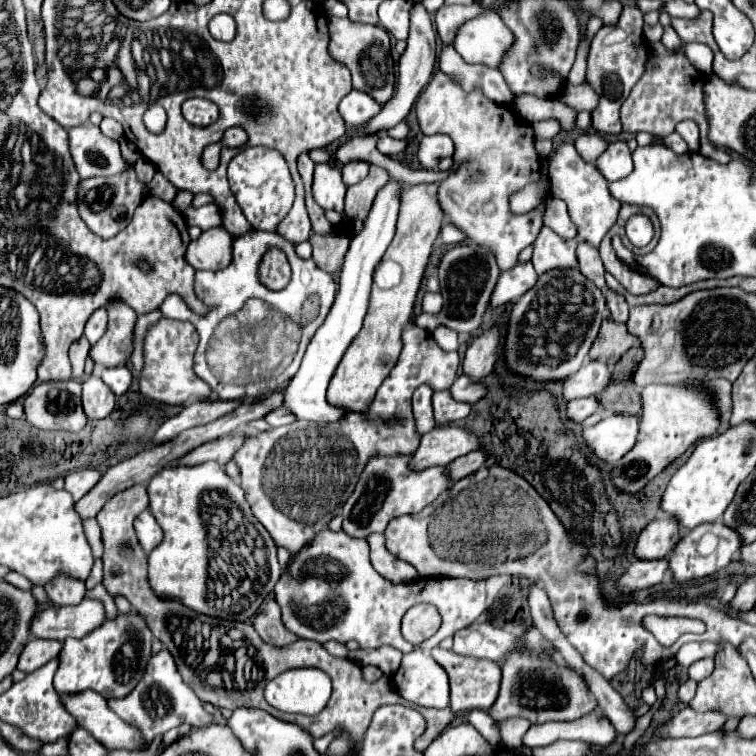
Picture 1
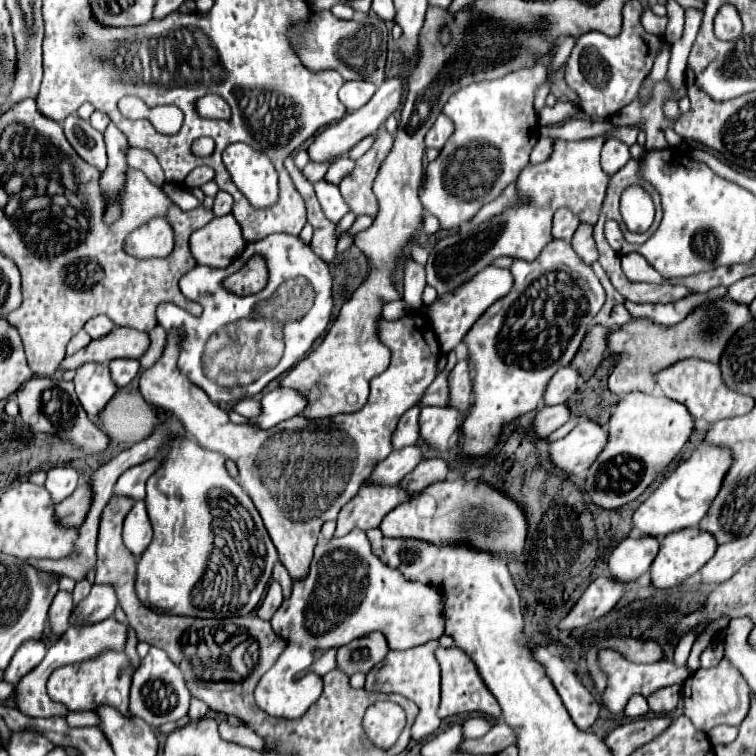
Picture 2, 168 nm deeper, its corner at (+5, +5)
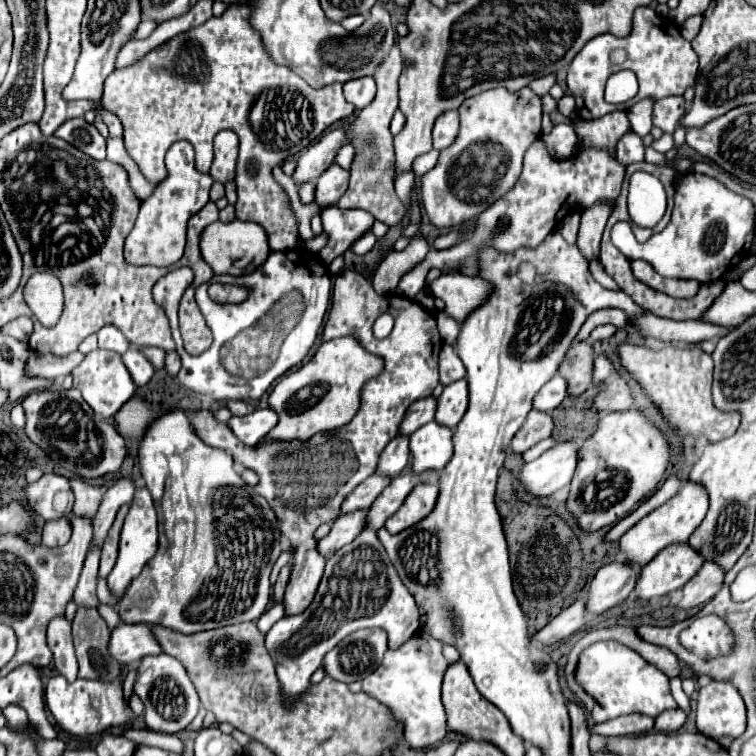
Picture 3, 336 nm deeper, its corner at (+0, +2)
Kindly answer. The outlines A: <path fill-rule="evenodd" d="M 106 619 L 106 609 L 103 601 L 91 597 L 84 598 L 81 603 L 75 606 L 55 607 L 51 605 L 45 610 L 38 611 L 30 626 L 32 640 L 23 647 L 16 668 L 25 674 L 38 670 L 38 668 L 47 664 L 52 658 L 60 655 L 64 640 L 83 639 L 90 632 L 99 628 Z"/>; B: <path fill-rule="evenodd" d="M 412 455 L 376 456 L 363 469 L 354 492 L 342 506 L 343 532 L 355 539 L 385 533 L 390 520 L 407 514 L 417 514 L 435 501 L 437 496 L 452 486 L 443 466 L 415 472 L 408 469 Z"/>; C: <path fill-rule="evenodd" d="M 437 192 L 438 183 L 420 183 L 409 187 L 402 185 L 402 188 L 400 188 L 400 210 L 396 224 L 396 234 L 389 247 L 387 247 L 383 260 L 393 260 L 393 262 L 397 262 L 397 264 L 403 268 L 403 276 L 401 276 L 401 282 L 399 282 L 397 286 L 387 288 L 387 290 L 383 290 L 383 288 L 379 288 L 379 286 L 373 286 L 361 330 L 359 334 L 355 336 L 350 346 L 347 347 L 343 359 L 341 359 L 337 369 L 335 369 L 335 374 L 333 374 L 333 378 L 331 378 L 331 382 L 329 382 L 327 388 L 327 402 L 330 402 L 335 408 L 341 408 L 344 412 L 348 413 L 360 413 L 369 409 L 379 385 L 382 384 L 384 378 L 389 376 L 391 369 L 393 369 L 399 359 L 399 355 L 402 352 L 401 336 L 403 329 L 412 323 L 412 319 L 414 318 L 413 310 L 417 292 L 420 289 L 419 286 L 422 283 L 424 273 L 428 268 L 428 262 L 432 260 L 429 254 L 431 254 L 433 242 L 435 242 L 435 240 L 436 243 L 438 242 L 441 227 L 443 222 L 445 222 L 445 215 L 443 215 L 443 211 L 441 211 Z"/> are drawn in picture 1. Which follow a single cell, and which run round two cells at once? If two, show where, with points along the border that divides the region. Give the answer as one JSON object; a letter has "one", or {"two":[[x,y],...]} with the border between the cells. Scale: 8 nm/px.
{"A":{"two":[[32,637],[56,639],[61,643]]},"B":"one","C":"one"}

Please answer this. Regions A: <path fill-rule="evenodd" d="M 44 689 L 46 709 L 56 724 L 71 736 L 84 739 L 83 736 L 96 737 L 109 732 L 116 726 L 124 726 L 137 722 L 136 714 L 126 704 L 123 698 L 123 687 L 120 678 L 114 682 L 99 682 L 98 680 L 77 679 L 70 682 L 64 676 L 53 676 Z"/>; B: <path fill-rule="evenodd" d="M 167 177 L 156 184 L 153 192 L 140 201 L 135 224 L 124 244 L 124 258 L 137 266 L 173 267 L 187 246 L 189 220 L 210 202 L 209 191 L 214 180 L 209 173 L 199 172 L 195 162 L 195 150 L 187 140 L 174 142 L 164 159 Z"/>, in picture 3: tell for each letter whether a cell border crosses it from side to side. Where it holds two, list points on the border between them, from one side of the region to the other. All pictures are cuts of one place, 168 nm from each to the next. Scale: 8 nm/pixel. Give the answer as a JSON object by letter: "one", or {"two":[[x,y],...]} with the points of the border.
{"A":"one","B":"one"}

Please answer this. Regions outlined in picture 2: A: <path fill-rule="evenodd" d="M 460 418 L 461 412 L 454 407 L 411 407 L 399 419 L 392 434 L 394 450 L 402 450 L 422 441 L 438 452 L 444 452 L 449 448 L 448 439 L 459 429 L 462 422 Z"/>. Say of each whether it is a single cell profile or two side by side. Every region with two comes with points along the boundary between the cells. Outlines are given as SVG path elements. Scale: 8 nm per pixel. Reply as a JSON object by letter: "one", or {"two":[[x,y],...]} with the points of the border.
{"A":{"two":[[421,406],[418,415],[418,437],[420,440]]}}

